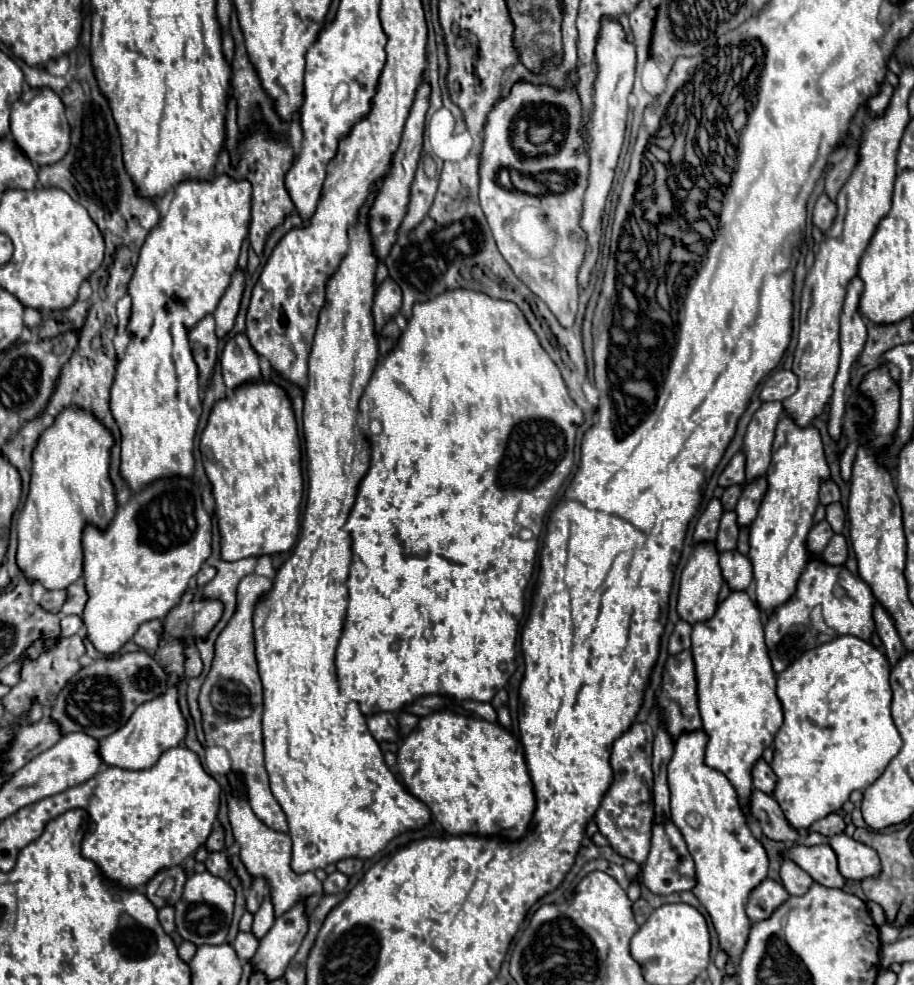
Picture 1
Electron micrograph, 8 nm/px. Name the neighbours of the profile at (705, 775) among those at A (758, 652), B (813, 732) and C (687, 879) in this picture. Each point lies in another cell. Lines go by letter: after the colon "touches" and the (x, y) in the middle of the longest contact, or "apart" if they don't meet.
A: touches (722, 774)
B: apart
C: touches (688, 851)

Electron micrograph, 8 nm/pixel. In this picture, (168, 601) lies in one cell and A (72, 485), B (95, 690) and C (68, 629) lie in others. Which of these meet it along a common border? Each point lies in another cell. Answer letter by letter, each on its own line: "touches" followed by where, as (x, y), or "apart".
A: touches (82, 535)
B: touches (112, 655)
C: touches (82, 622)

